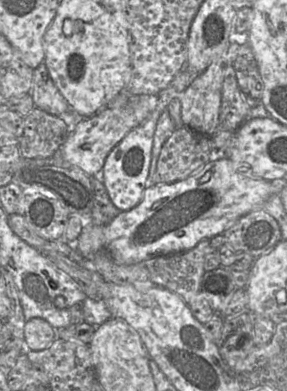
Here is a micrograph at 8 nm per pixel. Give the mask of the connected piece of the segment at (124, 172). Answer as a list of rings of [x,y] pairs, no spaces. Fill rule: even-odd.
[[[184,68],[162,90],[156,99],[155,108],[148,118],[139,126],[129,131],[125,137],[110,151],[102,168],[102,183],[108,195],[120,211],[128,211],[139,204],[146,189],[146,181],[151,164],[151,152],[157,121],[166,110],[168,103],[175,97],[180,97],[191,81],[190,72]]]

